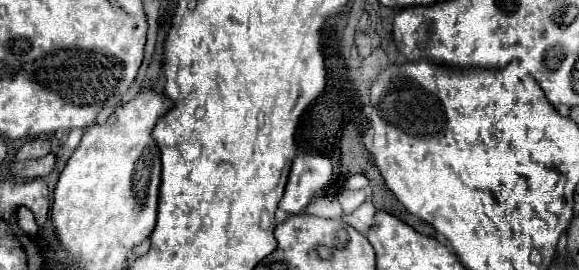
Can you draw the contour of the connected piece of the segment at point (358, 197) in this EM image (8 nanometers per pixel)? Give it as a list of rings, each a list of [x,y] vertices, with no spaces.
[[[345,189],[345,191],[339,193],[339,201],[341,201],[343,213],[351,213],[365,201],[365,191],[349,191],[349,189]]]

